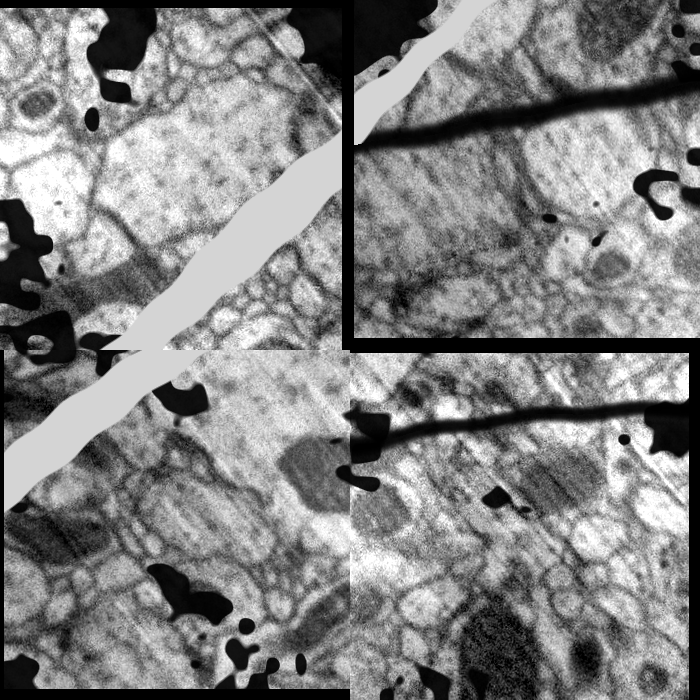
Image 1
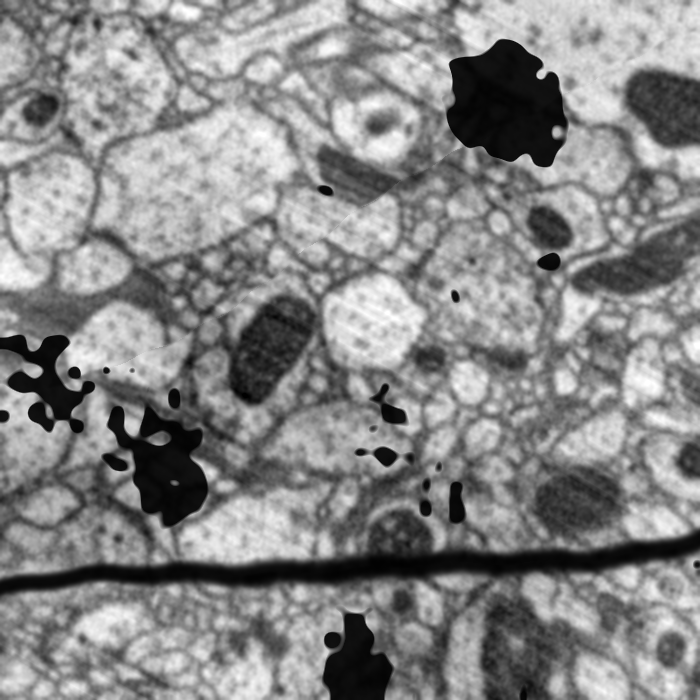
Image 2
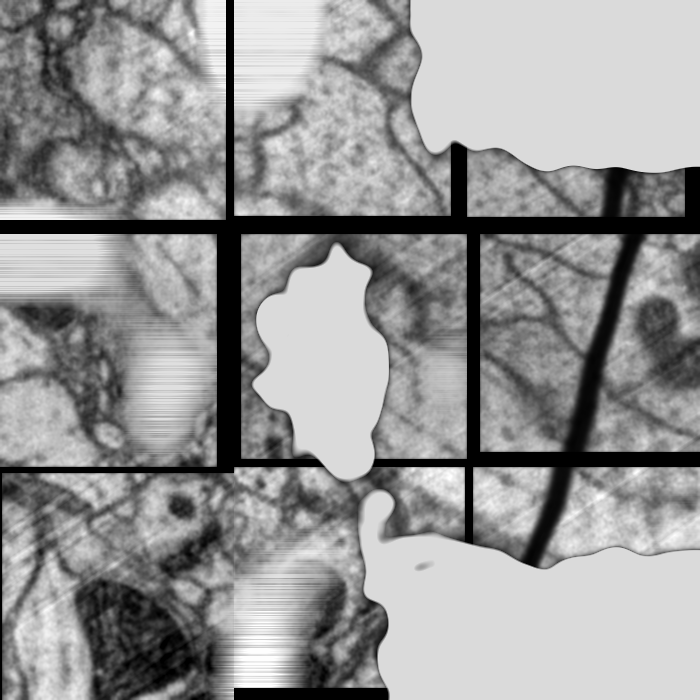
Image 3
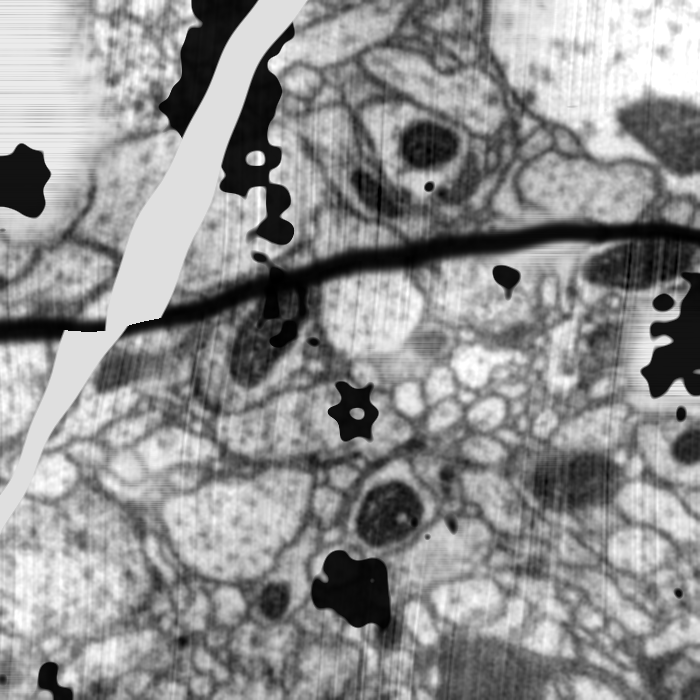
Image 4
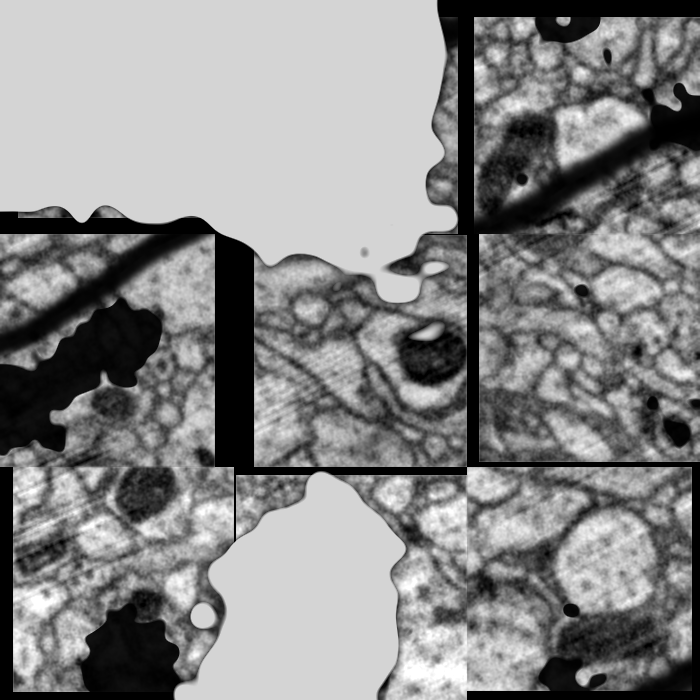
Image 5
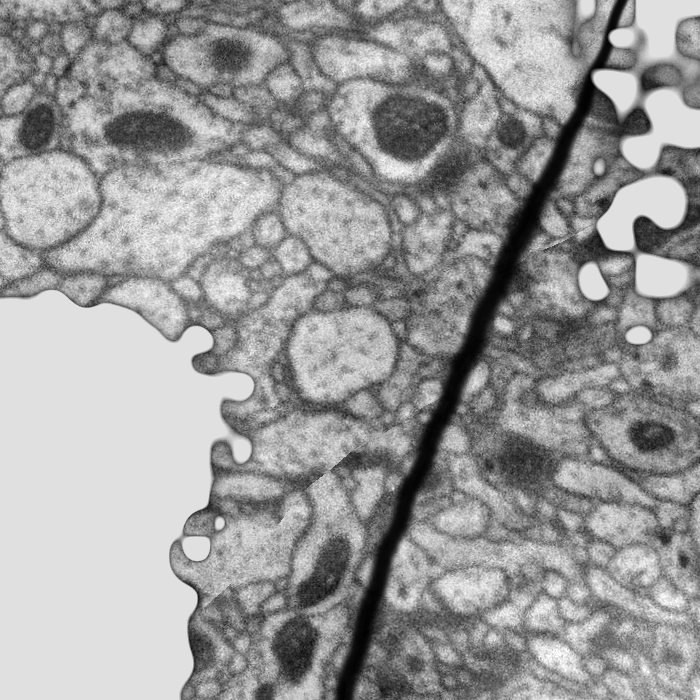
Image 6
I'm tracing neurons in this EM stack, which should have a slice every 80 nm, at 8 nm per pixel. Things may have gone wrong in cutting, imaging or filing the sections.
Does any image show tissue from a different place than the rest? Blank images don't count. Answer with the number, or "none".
3

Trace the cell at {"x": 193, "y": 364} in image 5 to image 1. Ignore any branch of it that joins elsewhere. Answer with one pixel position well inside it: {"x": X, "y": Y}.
{"x": 566, "y": 255}

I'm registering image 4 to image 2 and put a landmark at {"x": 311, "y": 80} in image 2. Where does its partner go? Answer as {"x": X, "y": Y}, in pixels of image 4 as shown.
{"x": 346, "y": 93}

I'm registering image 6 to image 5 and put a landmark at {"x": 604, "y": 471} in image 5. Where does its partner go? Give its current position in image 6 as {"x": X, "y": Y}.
{"x": 131, "y": 248}

